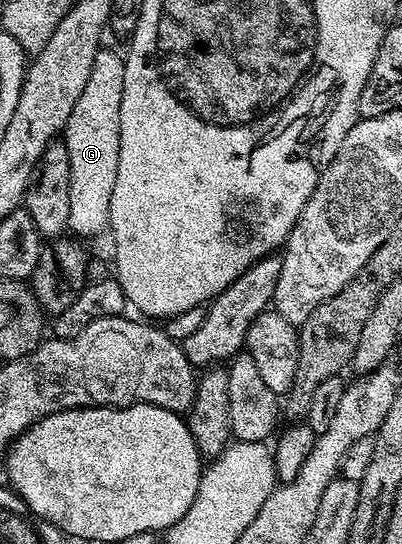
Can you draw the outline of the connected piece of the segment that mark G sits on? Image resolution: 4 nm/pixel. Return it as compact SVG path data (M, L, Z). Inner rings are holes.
M99 51L97 58L93 58L93 71L89 74L89 82L85 82L85 91L77 98L77 106L73 106L73 114L69 114L69 122L61 133L69 156L67 227L79 238L106 233L111 222L109 198L113 198L113 182L117 182L121 94L125 86L123 62L120 53L118 56L115 52Z

